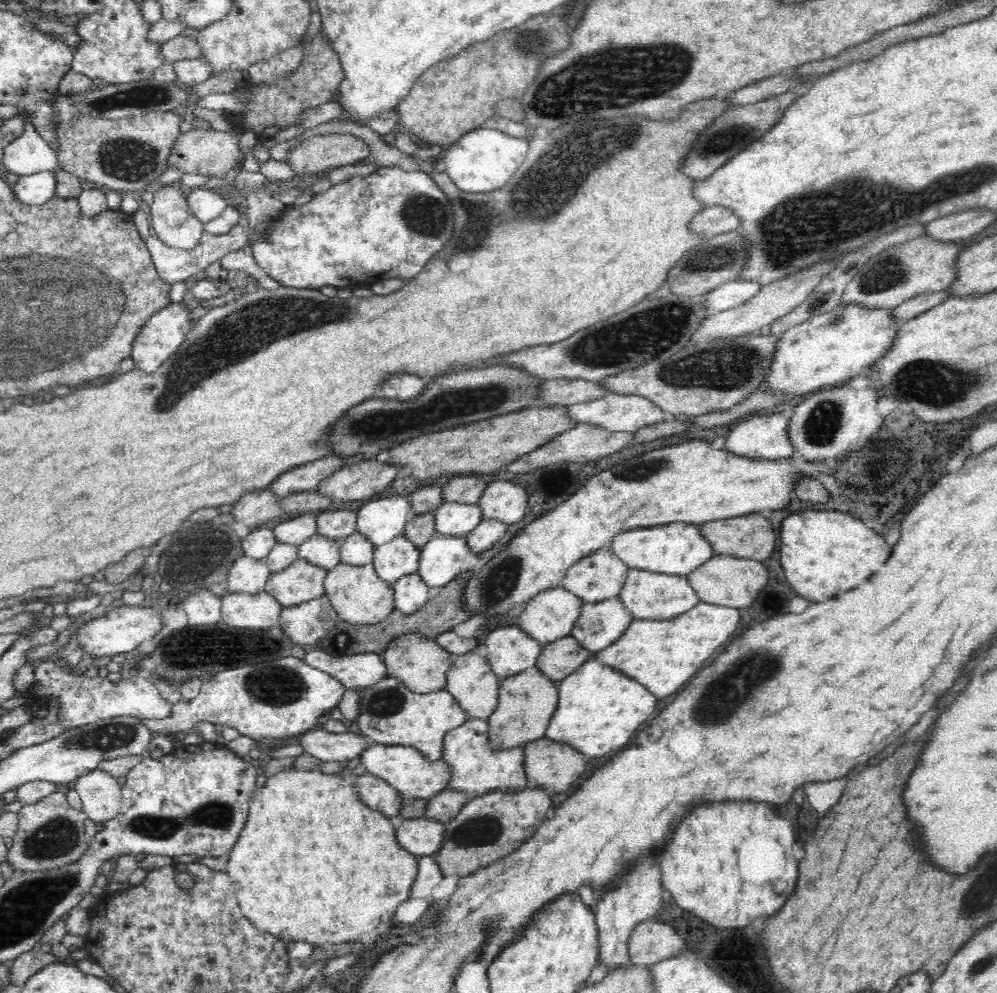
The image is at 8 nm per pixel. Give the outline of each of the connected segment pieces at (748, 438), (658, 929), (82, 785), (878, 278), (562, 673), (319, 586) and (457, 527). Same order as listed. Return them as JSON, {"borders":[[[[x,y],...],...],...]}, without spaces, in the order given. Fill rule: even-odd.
{"borders":[[[[754,416],[738,424],[726,438],[724,450],[750,459],[780,459],[796,453],[789,431],[791,423],[786,416]]],[[[655,919],[637,926],[627,943],[632,964],[648,968],[686,952],[686,942],[680,934]]],[[[94,769],[76,779],[82,810],[98,825],[114,818],[121,809],[121,780],[100,769]]],[[[920,235],[890,246],[868,258],[856,276],[846,285],[841,303],[862,303],[866,307],[896,308],[911,298],[932,291],[945,290],[958,280],[958,258],[970,242],[942,240],[932,235]],[[962,248],[965,248],[963,251]]],[[[568,635],[545,644],[535,667],[548,678],[559,682],[583,665],[591,654],[574,637]]],[[[298,558],[285,570],[272,573],[265,591],[283,607],[299,605],[325,594],[323,586],[327,574],[323,567]]],[[[443,502],[434,513],[435,532],[444,535],[467,535],[484,520],[478,504]]]]}

